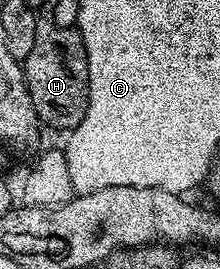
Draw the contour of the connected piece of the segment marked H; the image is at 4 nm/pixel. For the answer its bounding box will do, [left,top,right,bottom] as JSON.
[24,17,90,132]

